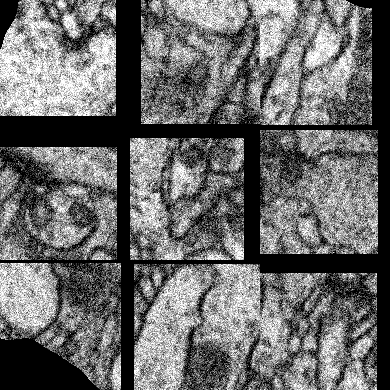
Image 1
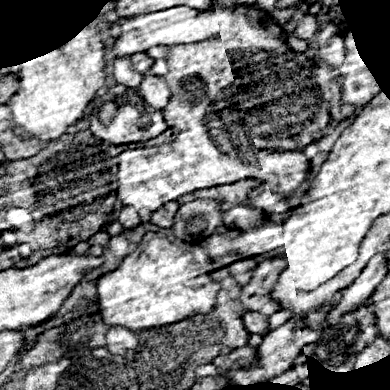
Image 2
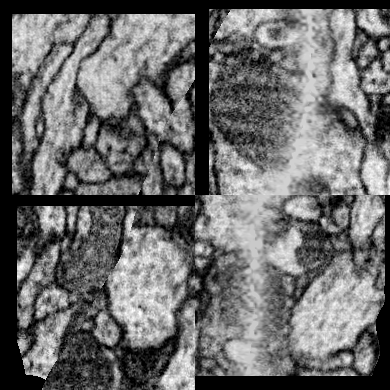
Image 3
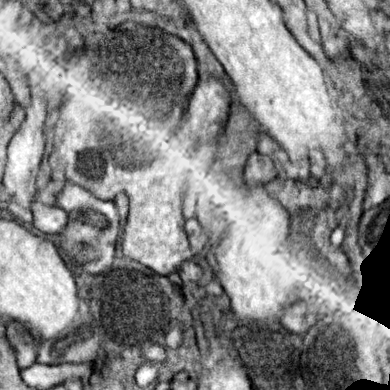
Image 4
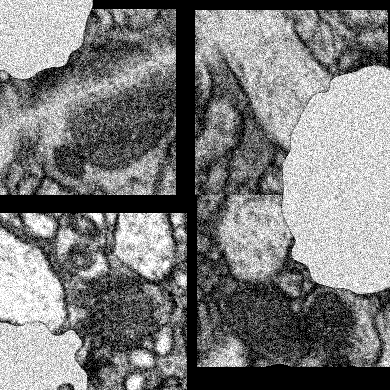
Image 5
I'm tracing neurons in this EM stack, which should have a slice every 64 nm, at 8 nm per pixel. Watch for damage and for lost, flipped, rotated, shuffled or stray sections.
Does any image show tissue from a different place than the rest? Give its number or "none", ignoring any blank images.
none

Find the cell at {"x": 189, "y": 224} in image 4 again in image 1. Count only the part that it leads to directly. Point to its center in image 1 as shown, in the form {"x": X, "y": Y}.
{"x": 349, "y": 193}

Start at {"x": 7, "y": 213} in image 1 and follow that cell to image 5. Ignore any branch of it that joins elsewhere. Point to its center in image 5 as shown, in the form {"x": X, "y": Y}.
{"x": 29, "y": 185}

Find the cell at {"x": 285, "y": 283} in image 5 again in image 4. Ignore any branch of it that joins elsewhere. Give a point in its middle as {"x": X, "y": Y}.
{"x": 294, "y": 319}

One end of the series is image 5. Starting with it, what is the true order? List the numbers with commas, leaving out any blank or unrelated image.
5, 4, 2, 3, 1

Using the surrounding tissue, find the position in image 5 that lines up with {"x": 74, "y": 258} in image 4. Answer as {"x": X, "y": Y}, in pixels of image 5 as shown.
{"x": 63, "y": 265}

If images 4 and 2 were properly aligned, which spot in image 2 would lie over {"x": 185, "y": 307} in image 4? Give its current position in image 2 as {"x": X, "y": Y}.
{"x": 93, "y": 230}

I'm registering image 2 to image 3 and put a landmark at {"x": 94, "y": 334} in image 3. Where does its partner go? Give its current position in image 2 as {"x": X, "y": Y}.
{"x": 121, "y": 358}

